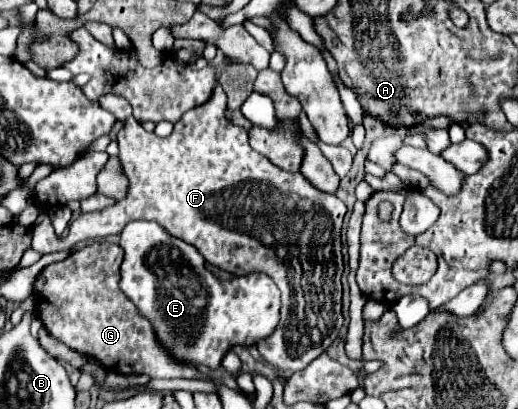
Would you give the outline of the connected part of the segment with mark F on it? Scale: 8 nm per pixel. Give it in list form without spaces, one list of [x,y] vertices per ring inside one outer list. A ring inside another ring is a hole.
[[[217,67],[217,89],[213,91],[213,97],[209,101],[205,101],[205,105],[199,105],[197,109],[191,109],[187,111],[177,123],[175,123],[175,129],[169,137],[161,139],[157,137],[155,133],[147,133],[133,117],[129,117],[125,121],[125,127],[119,131],[117,135],[117,143],[119,143],[119,159],[123,163],[123,171],[125,175],[129,177],[129,195],[111,205],[111,207],[105,207],[101,211],[95,211],[95,213],[89,213],[89,215],[79,215],[77,219],[71,222],[69,226],[69,233],[66,237],[61,238],[59,243],[54,243],[54,233],[51,224],[51,220],[48,214],[41,213],[38,215],[33,227],[32,244],[31,247],[42,255],[49,254],[55,251],[63,249],[69,249],[83,241],[83,239],[95,239],[95,237],[107,237],[107,235],[119,235],[123,231],[123,227],[129,223],[129,221],[135,221],[135,219],[147,219],[147,221],[157,221],[159,225],[163,225],[173,237],[179,237],[187,243],[191,243],[205,259],[207,265],[213,265],[213,267],[219,267],[221,271],[227,271],[235,277],[241,277],[241,275],[249,275],[251,271],[259,271],[259,273],[267,273],[279,287],[281,291],[281,319],[277,323],[277,329],[257,341],[257,349],[261,353],[261,357],[271,363],[273,367],[281,369],[281,371],[301,371],[305,369],[313,359],[317,359],[321,353],[325,353],[325,349],[339,337],[339,331],[345,323],[345,317],[341,313],[341,305],[343,305],[343,287],[341,287],[341,275],[343,275],[343,255],[341,255],[341,227],[343,227],[343,217],[347,213],[347,207],[341,199],[337,199],[335,195],[329,195],[329,193],[323,193],[319,189],[315,189],[301,173],[291,173],[291,171],[283,171],[279,167],[275,167],[267,157],[263,157],[261,153],[257,153],[255,149],[251,149],[249,145],[249,139],[247,139],[247,131],[229,123],[227,117],[225,117],[225,109],[227,109],[227,95],[225,91],[221,89],[219,85],[219,77],[221,77],[221,67]]]

